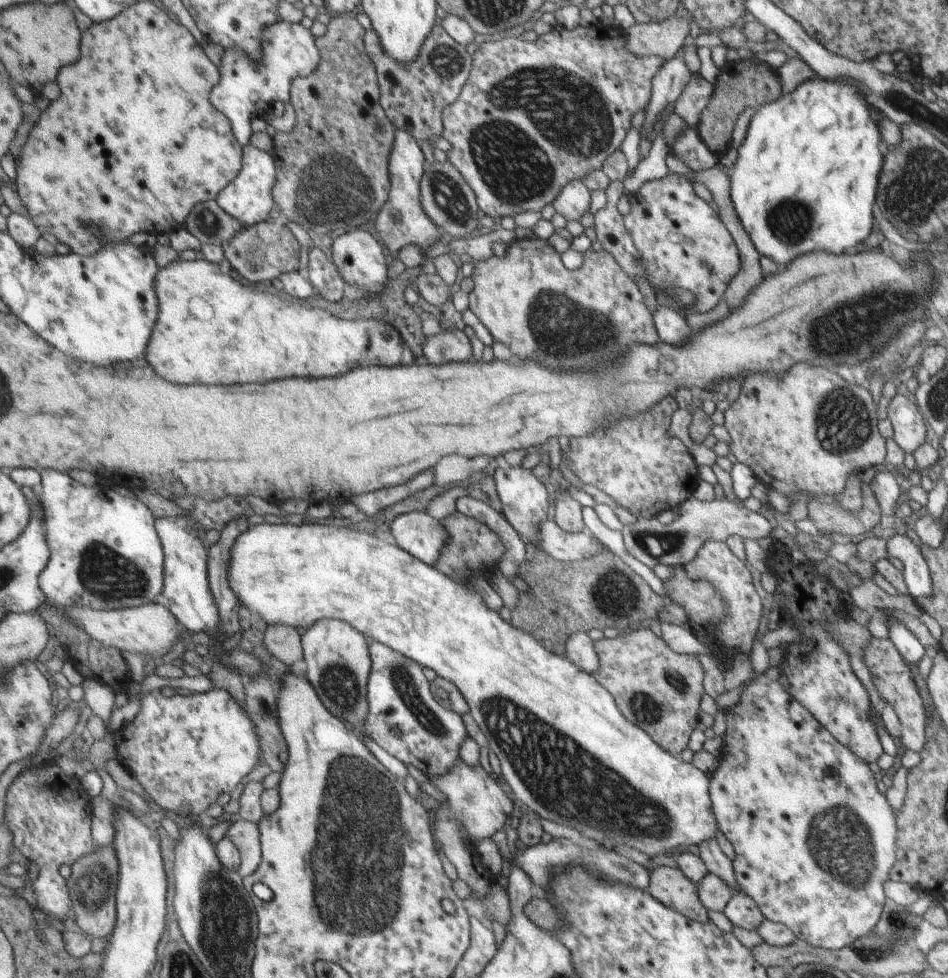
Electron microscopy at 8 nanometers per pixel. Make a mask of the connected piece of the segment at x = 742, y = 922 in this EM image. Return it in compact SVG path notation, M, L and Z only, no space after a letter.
M740 892L732 896L722 913L733 927L736 926L746 931L754 930L761 924L761 920L765 920L759 908L755 906L755 902Z

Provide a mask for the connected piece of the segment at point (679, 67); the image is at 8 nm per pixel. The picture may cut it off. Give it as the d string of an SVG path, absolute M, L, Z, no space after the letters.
M683 50L678 51L676 56L673 56L669 61L665 61L665 64L661 64L661 70L652 80L652 96L649 96L645 119L639 130L639 132L643 132L643 136L650 143L655 120L659 120L665 106L669 106L672 102L675 103L675 100L681 95L683 88L689 82L691 74L688 73L681 52Z

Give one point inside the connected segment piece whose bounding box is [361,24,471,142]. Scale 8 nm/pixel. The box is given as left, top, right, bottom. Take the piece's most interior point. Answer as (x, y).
(413, 95)

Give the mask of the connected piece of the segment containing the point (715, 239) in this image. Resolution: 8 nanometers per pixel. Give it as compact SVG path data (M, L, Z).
M667 176L643 182L637 192L627 194L629 213L622 216L624 228L631 235L645 268L645 278L655 290L679 288L693 296L693 306L685 312L707 312L723 296L727 282L739 270L737 250L729 232L683 176Z

